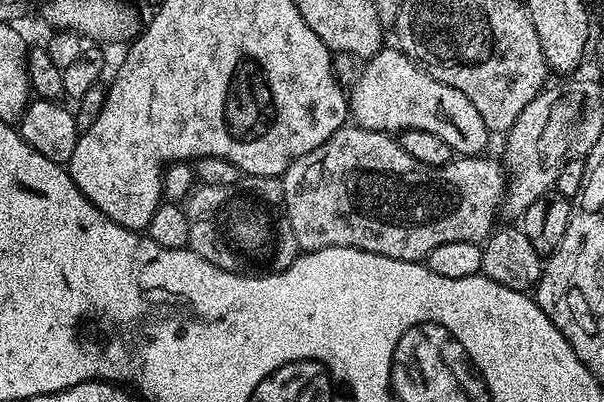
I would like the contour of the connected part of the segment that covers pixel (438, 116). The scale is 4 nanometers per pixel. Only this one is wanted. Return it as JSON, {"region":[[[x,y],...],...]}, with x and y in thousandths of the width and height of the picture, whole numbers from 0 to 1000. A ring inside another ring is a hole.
{"region":[[[636,117],[624,137],[606,144],[601,174],[594,182],[594,194],[588,201],[588,214],[578,221],[578,291],[586,308],[642,336],[659,336],[674,321],[690,326],[710,326],[710,336],[724,336],[724,346],[737,346],[737,356],[745,371],[760,386],[793,386],[801,378],[810,343],[810,323],[803,316],[803,296],[796,296],[796,284],[763,226],[717,197],[702,172],[677,149],[669,137],[666,122],[659,117]]]}

